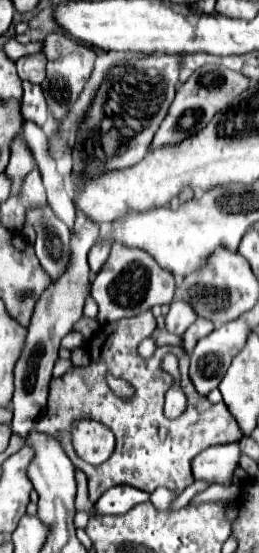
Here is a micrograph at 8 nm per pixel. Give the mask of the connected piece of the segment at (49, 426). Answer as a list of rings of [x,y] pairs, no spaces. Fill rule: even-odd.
[[[119,319],[115,323],[107,323],[93,335],[95,339],[99,339],[99,345],[95,351],[91,351],[93,355],[87,367],[73,367],[63,377],[51,379],[49,403],[47,403],[45,413],[37,419],[37,431],[51,433],[53,437],[61,439],[73,465],[87,475],[89,499],[93,503],[113,485],[131,485],[141,491],[167,487],[179,495],[187,485],[195,481],[195,477],[191,475],[191,461],[195,455],[199,455],[203,449],[211,445],[239,441],[243,433],[239,425],[235,423],[235,417],[227,411],[223,403],[211,403],[205,395],[199,395],[195,391],[187,375],[189,357],[183,349],[165,345],[165,347],[159,347],[155,355],[151,355],[149,359],[143,359],[137,353],[137,345],[143,339],[147,339],[155,331],[155,327],[151,327],[147,335],[139,335],[139,339],[131,339],[135,331],[131,331],[131,327],[119,327],[119,323],[131,323],[131,319]],[[167,353],[173,353],[179,359],[181,385],[183,385],[183,391],[187,391],[187,401],[189,401],[185,413],[177,419],[167,419],[163,415],[165,391],[173,385],[173,377],[165,373],[161,367],[163,357]],[[107,371],[113,377],[125,379],[135,389],[133,397],[129,399],[117,397],[105,381]],[[81,417],[91,417],[93,421],[107,425],[115,433],[117,447],[113,455],[99,467],[93,467],[81,461],[77,455],[73,455],[71,427]]]

